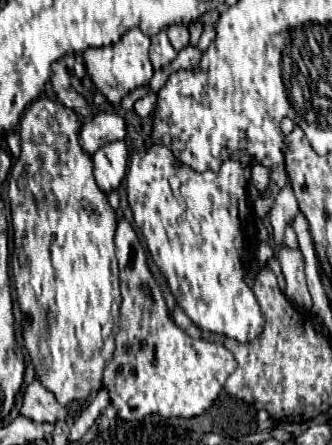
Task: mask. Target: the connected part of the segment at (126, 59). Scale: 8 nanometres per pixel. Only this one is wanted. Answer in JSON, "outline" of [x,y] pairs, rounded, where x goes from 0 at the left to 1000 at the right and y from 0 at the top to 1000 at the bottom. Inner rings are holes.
{"outline":[[[389,65],[358,97],[322,101],[322,106],[292,106],[292,110],[262,110],[250,119],[256,133],[256,155],[280,182],[280,191],[322,218],[328,231],[352,236],[383,209],[401,200],[437,191],[461,173],[461,151],[449,137],[449,106],[455,92],[425,65]]]}

